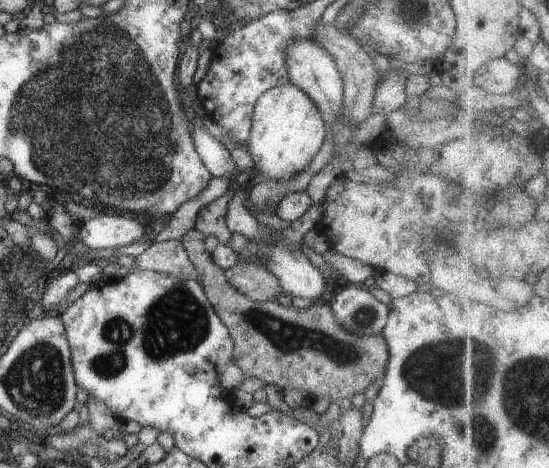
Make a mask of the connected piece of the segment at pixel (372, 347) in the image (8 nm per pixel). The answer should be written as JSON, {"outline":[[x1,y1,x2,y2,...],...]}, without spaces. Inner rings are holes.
{"outline":[[193,227,181,236,184,250,192,264,199,272,200,284,220,320,228,327,235,344,233,363,242,370,245,378,258,378,264,383,274,384,282,390,300,391,311,400,329,396,331,403,339,403,344,398,351,399,354,394,364,393,376,380,384,380,389,359,389,348,382,333,357,335,346,330,337,321,331,306,323,302,314,302,305,309,285,307,277,301,253,301,245,294,239,293,228,281,225,270,221,269,211,258,204,245,205,236]]}

